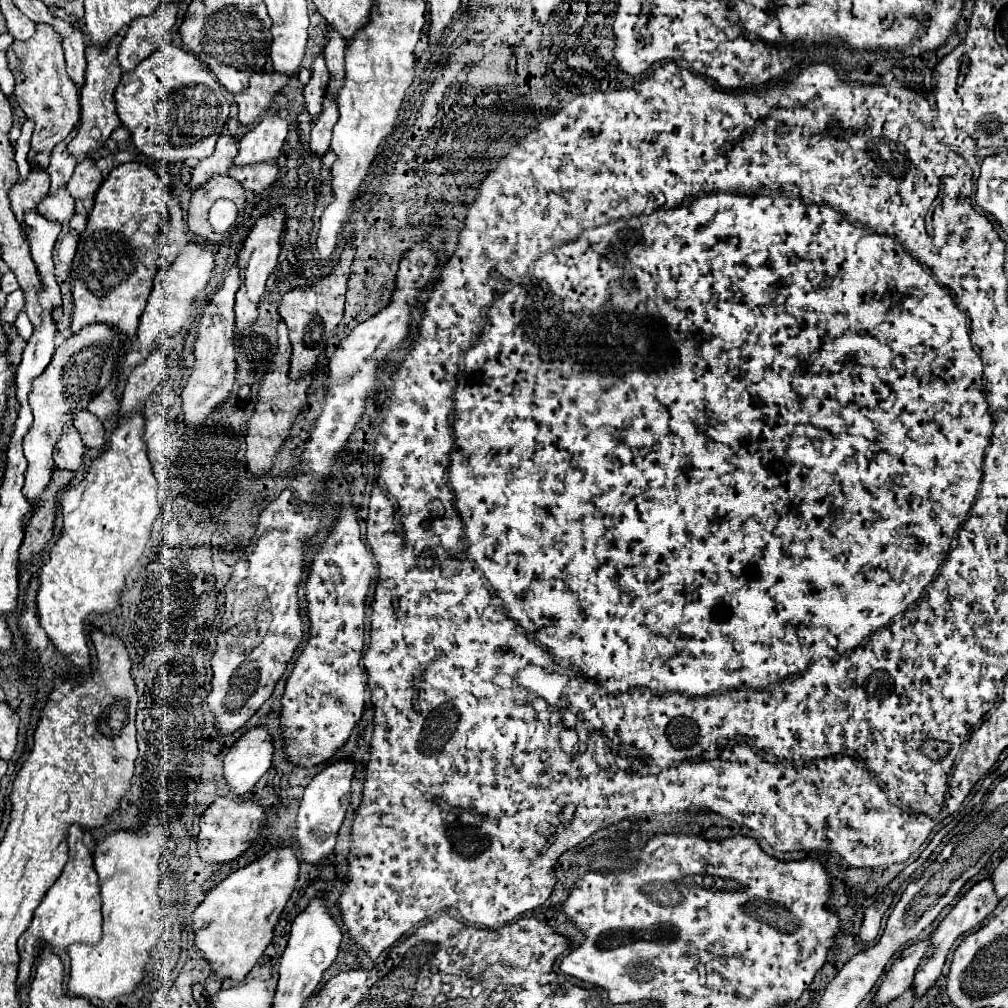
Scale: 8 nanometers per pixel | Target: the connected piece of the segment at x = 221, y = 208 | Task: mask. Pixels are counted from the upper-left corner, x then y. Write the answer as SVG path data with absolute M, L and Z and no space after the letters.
M218 201L210 209L210 223L216 233L226 233L234 225L236 217L238 217L236 207L230 201Z

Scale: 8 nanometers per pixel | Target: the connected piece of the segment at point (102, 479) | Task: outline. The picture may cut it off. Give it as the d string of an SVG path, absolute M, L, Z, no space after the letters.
M134 413L112 433L110 447L92 459L84 479L64 489L58 501L58 511L62 513L66 531L54 543L48 561L40 569L40 591L36 595L40 625L48 633L52 645L60 649L74 665L84 667L90 663L86 623L92 613L106 613L118 605L124 579L148 543L158 509L160 503L156 497L156 483L152 483L152 465L148 459L148 447L144 443L144 415Z

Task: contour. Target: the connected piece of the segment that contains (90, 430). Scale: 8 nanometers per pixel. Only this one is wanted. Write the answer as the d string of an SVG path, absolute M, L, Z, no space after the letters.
M76 409L76 413L72 413L72 425L80 431L82 441L84 441L86 447L102 449L102 445L104 445L104 427L102 427L102 423L96 415L88 413L88 409Z

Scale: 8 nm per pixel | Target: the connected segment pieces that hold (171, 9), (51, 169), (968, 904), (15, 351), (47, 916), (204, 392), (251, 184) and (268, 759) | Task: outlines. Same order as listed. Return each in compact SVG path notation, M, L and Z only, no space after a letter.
M176 3L160 5L156 13L148 17L138 17L136 21L130 23L128 33L124 35L118 49L118 61L124 73L132 71L162 43L170 41L170 29L176 23L176 15L178 15Z
M76 127L70 131L70 135L60 141L56 145L56 149L52 149L50 153L50 165L46 169L46 173L50 175L50 189L58 189L60 185L66 185L66 181L72 177L74 167L76 167L76 157L72 157L72 153L68 153L68 141L72 141L72 137L76 137Z
M984 879L980 883L976 883L954 907L952 911L940 921L940 925L934 929L934 933L930 935L930 945L928 945L928 959L926 963L920 961L920 969L916 969L916 977L914 977L914 983L912 983L912 989L914 989L914 995L916 997L922 997L930 987L934 987L936 979L940 977L942 973L942 965L946 961L946 955L952 947L952 943L964 935L966 931L974 931L998 905L998 899L996 899L996 893L994 893L994 887L992 887L992 881L990 879Z
M10 333L10 335L12 335L12 345L10 345L10 361L16 365L16 363L20 361L20 357L22 357L22 351L24 351L26 341L24 341L20 335L16 335L16 333Z
M70 825L68 827L68 863L64 865L64 871L54 881L54 885L44 895L44 901L36 907L36 913L32 917L30 927L22 933L18 941L20 949L20 971L18 971L18 983L30 979L32 965L36 963L36 955L44 943L50 943L62 951L66 951L72 943L90 943L96 945L102 937L102 913L100 913L100 887L98 877L92 867L92 855L86 849L82 841L82 827Z
M238 259L228 269L228 275L200 313L196 325L196 343L194 343L194 367L192 375L182 391L182 409L188 425L200 425L218 405L222 405L234 385L236 361L234 361L234 295L240 289L240 269Z
M260 163L260 165L230 165L228 171L244 189L252 193L264 193L278 177L276 163Z
M254 727L242 735L224 759L224 781L232 795L242 797L272 767L272 737L266 727Z

